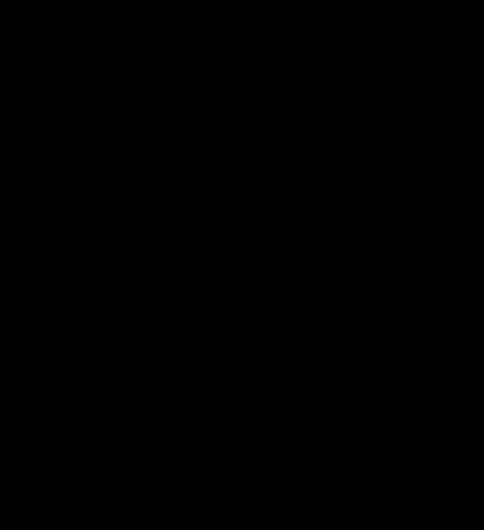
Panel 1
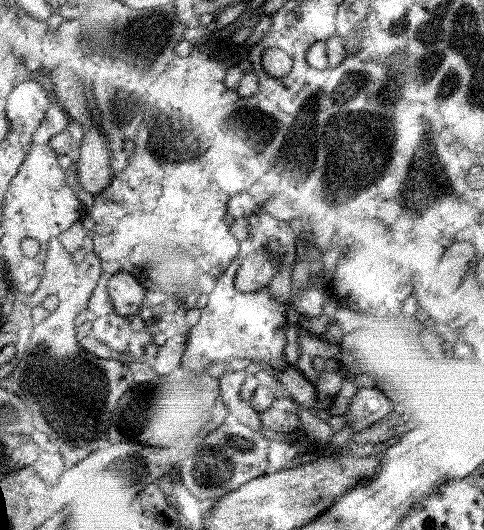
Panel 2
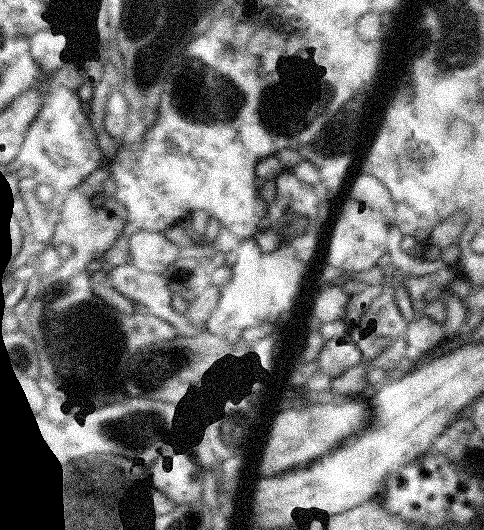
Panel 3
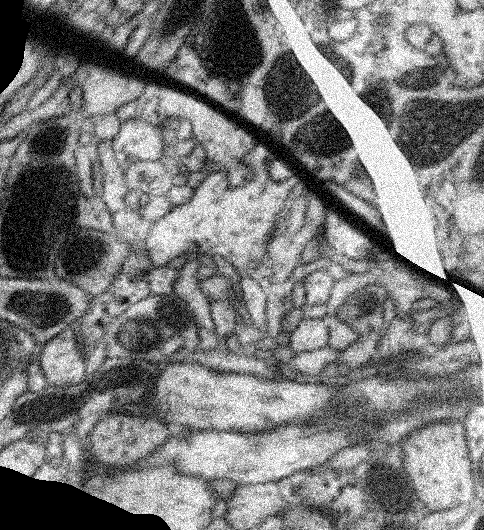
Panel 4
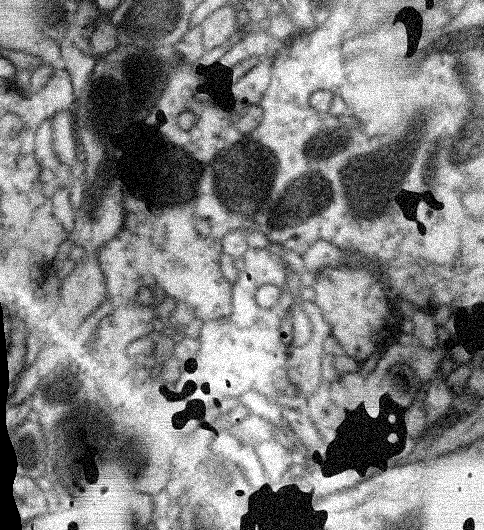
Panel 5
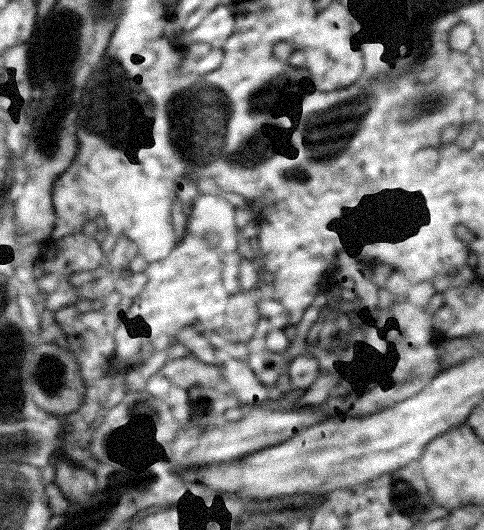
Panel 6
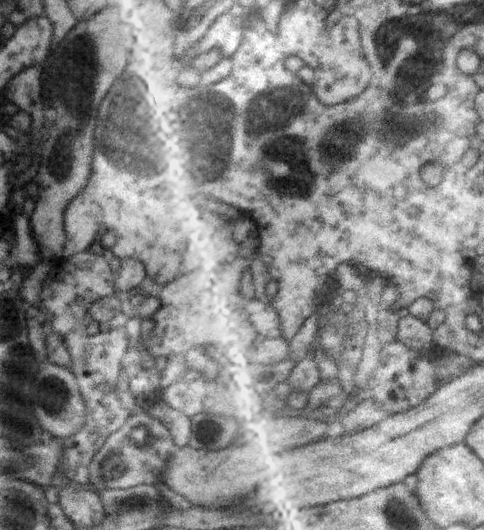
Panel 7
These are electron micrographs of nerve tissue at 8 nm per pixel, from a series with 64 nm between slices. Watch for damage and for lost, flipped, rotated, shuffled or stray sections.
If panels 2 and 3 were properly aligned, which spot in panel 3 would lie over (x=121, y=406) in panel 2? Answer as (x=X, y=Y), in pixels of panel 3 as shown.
(x=140, y=359)

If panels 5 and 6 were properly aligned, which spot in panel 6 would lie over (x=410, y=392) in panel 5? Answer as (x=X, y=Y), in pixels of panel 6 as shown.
(x=348, y=348)

